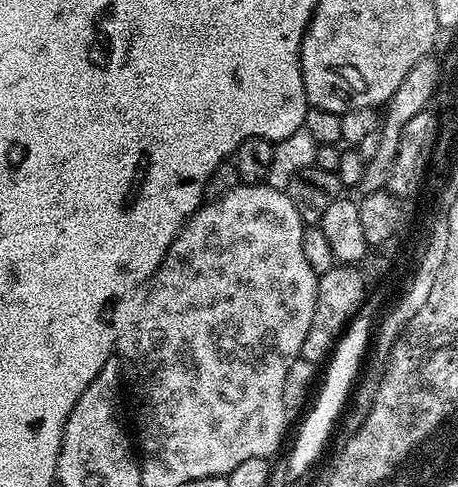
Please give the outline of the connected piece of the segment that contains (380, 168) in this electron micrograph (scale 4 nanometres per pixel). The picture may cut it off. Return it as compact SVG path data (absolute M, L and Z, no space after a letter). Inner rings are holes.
M426 55L416 63L402 78L402 86L394 90L394 94L388 99L386 107L382 112L382 123L378 129L380 141L378 142L378 154L370 158L364 165L364 173L358 185L361 193L366 192L383 192L388 187L390 170L394 158L398 154L398 142L404 134L404 128L408 122L418 115L418 113L433 103L437 93L437 83L440 79L441 65L436 63L434 58Z

